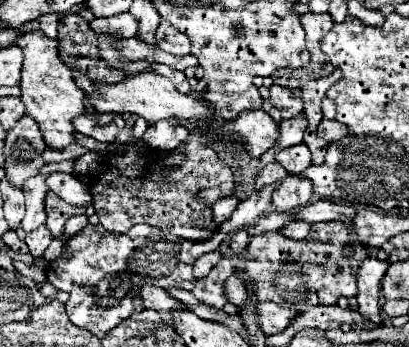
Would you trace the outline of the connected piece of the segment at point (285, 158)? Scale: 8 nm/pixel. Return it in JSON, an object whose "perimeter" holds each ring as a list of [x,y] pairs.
{"perimeter":[[[305,143],[283,149],[275,157],[289,173],[303,173],[311,165],[311,151]]]}

